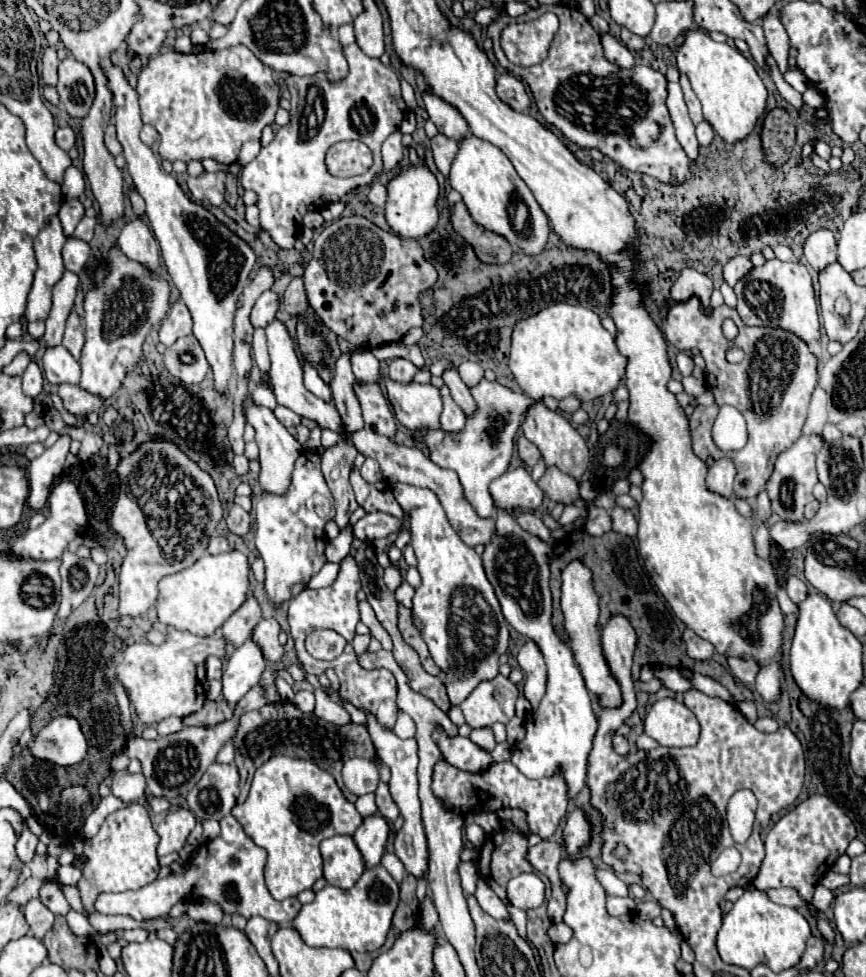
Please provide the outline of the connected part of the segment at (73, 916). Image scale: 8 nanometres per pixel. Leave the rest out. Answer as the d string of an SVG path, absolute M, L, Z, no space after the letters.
M71 910L65 918L67 918L67 922L69 922L71 932L75 932L77 936L91 936L91 934L93 934L93 926L89 924L89 920L87 920L83 914Z

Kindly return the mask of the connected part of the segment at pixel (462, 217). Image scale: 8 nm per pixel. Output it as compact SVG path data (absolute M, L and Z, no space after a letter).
M457 202L453 206L451 224L453 224L455 232L459 232L475 248L475 254L485 264L505 264L507 260L511 260L513 246L503 236L479 226L471 218L471 214L463 202Z

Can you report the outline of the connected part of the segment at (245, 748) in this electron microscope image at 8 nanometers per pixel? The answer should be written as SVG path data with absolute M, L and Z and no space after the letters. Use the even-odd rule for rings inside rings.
M291 702L265 704L261 710L245 712L241 716L239 730L235 734L235 750L237 750L237 756L241 758L237 768L239 768L239 774L241 774L241 788L245 792L249 792L249 784L251 784L255 768L263 760L271 758L273 754L283 754L283 756L299 756L303 760L313 760L323 770L331 772L335 776L335 780L339 782L339 786L341 786L341 790L343 790L343 794L349 802L355 802L357 796L341 784L343 762L353 758L353 756L361 756L361 758L367 758L367 760L375 758L375 746L371 744L367 726L347 722L347 724L335 728L333 724L329 724L325 720L321 720L321 726L319 726L319 720L317 720L315 714L305 714ZM241 766L245 766L245 768L241 768Z

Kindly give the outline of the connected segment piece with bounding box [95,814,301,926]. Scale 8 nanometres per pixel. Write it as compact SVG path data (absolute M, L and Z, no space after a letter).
M227 814L221 820L221 834L213 842L197 850L183 876L171 874L169 878L155 880L139 890L129 890L121 894L99 894L95 900L95 910L101 914L129 914L135 920L151 920L167 916L171 906L177 904L179 898L199 896L221 904L225 914L237 912L245 918L263 916L271 922L277 922L279 926L291 926L293 918L299 914L301 902L297 898L275 900L271 896L263 880L265 862L267 852L245 834L243 826L231 814Z

